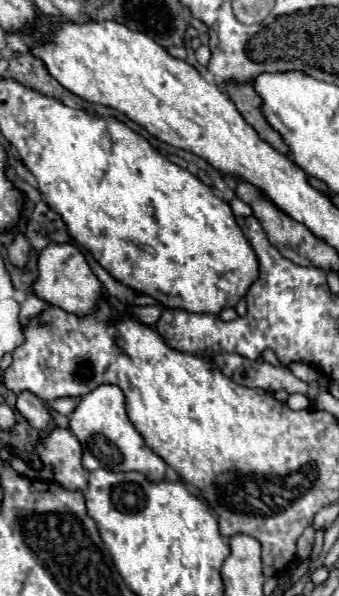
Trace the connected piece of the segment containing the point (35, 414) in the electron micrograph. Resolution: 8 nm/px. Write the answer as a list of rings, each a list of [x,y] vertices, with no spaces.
[[[24,391],[24,393],[18,395],[16,409],[34,429],[44,431],[50,425],[50,421],[52,421],[50,407],[42,399],[38,399],[34,393],[30,393],[30,391]]]

